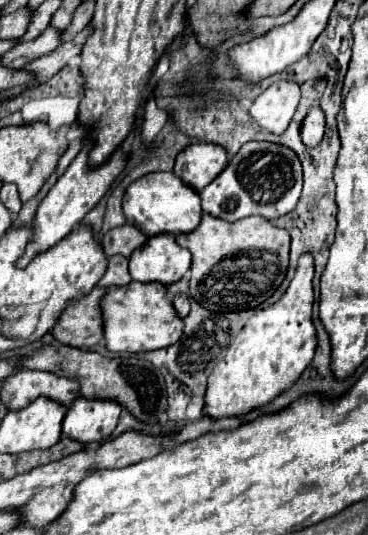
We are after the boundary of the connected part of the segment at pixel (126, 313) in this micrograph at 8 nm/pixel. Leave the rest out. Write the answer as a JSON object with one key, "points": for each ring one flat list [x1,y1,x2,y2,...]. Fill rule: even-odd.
{"points":[[131,282,127,286,111,286,107,288,101,300,101,318,103,318,103,336,109,352,149,352,175,344,183,334,183,322,177,316,173,304,167,298,167,288,159,282]]}

